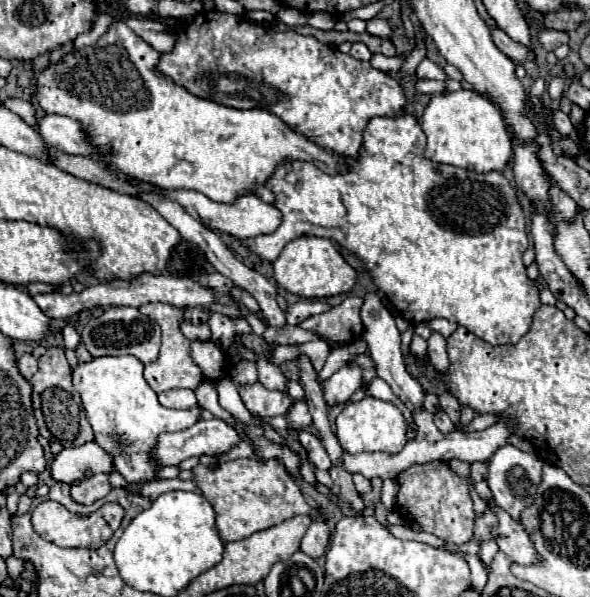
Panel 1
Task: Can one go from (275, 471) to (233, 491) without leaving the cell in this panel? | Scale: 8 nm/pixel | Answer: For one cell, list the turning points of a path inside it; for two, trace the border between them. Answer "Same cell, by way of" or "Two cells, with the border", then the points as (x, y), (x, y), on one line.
Same cell, by way of (239, 479)

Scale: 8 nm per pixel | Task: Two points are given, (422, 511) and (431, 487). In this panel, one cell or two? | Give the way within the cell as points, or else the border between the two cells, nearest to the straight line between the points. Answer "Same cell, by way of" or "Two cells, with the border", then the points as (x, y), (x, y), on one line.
Same cell, by way of (433, 500)

